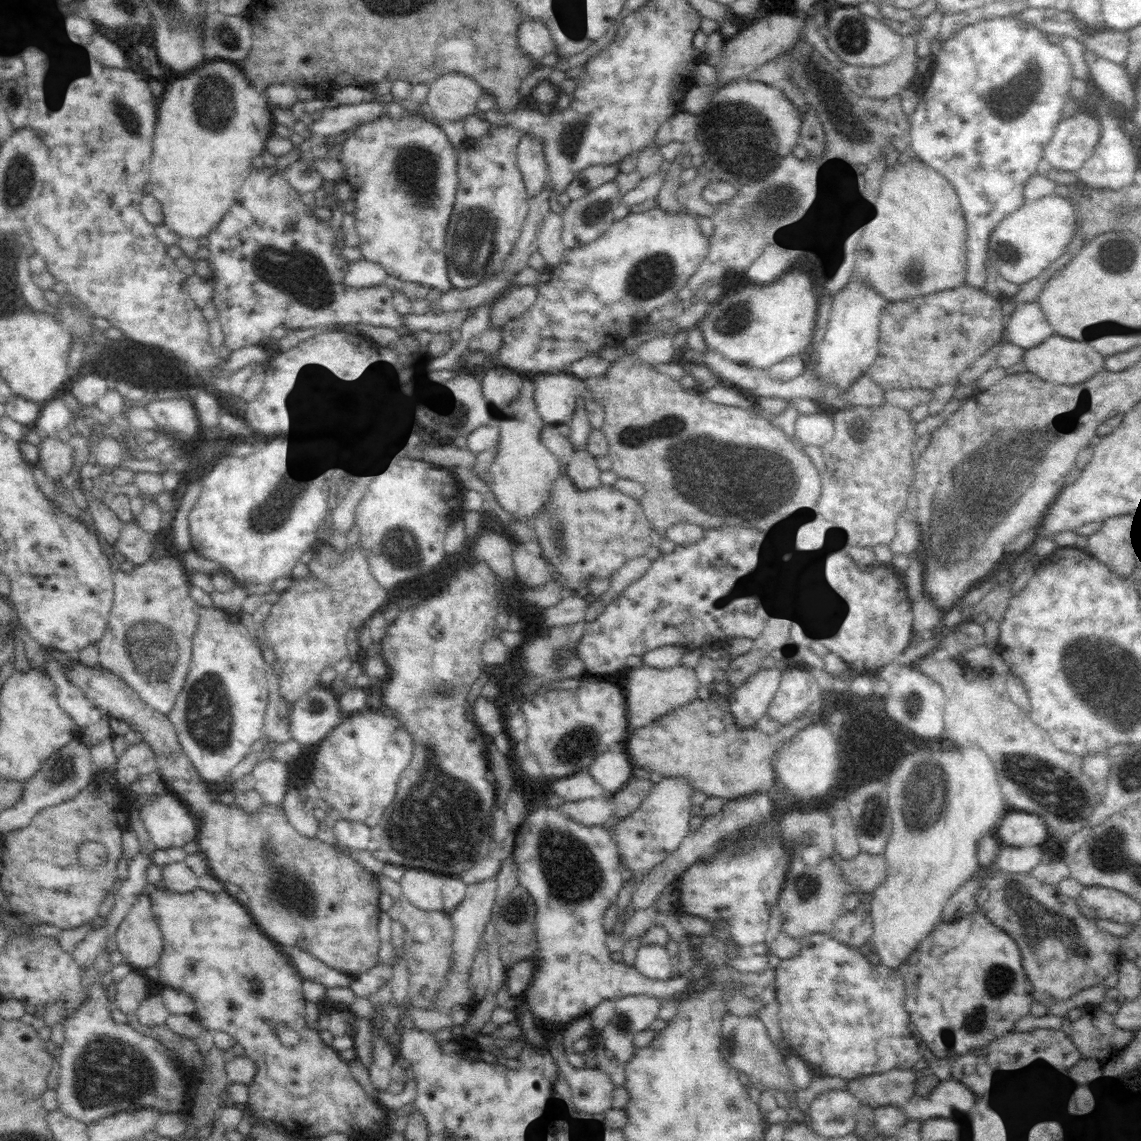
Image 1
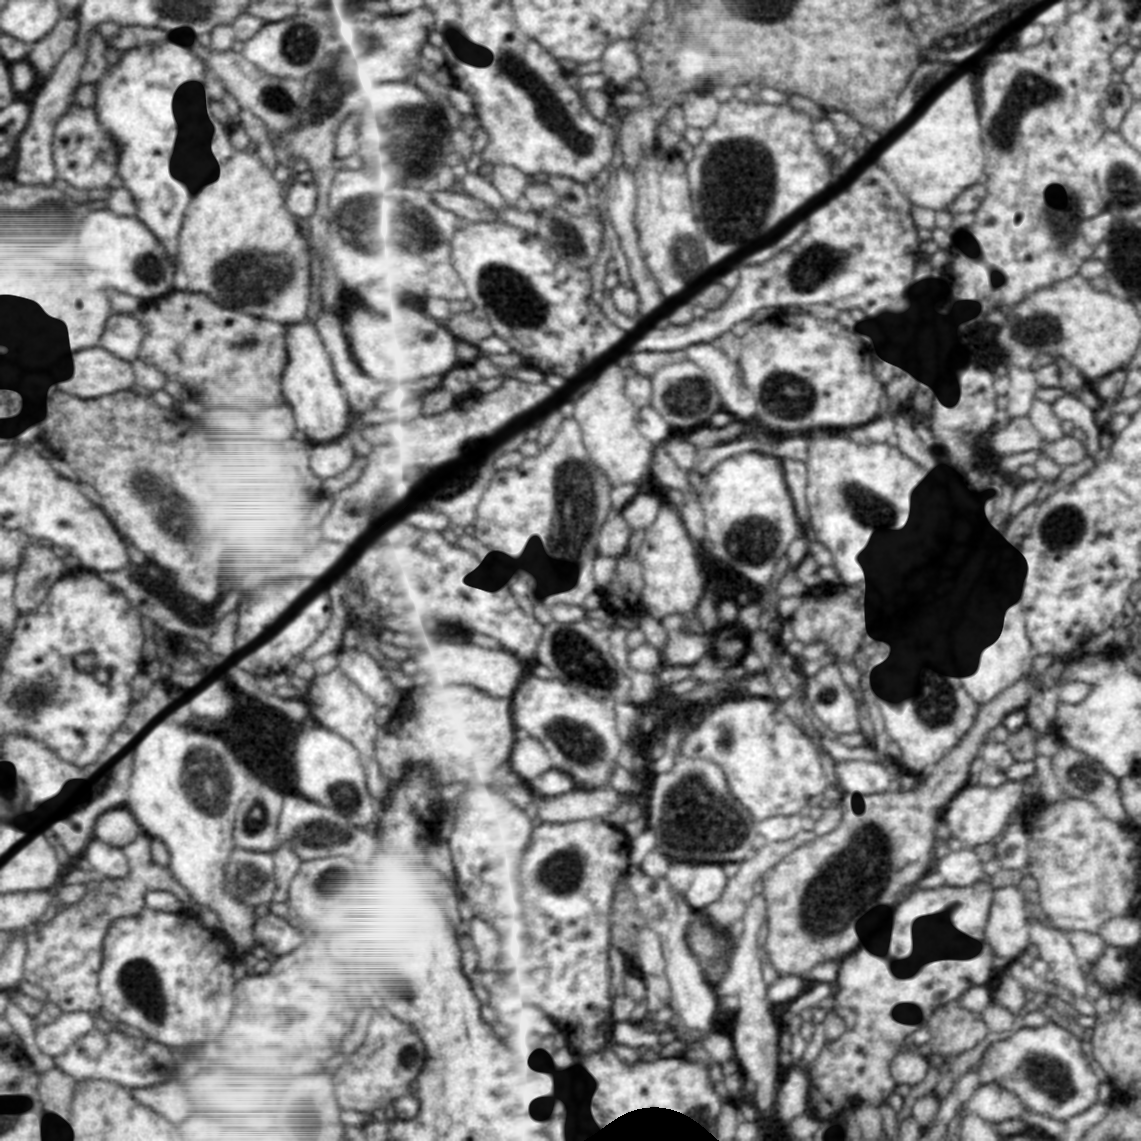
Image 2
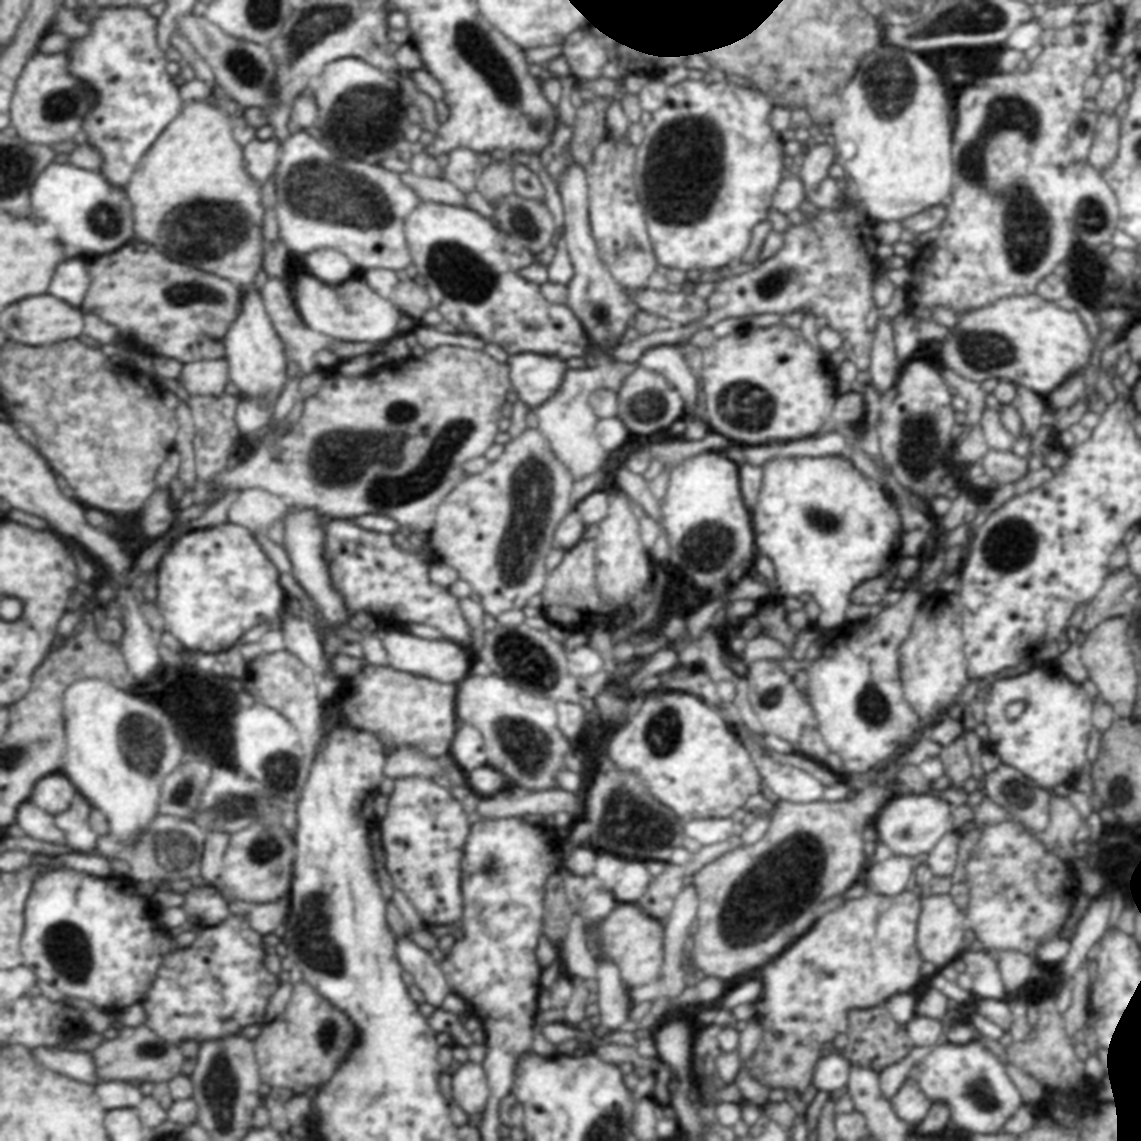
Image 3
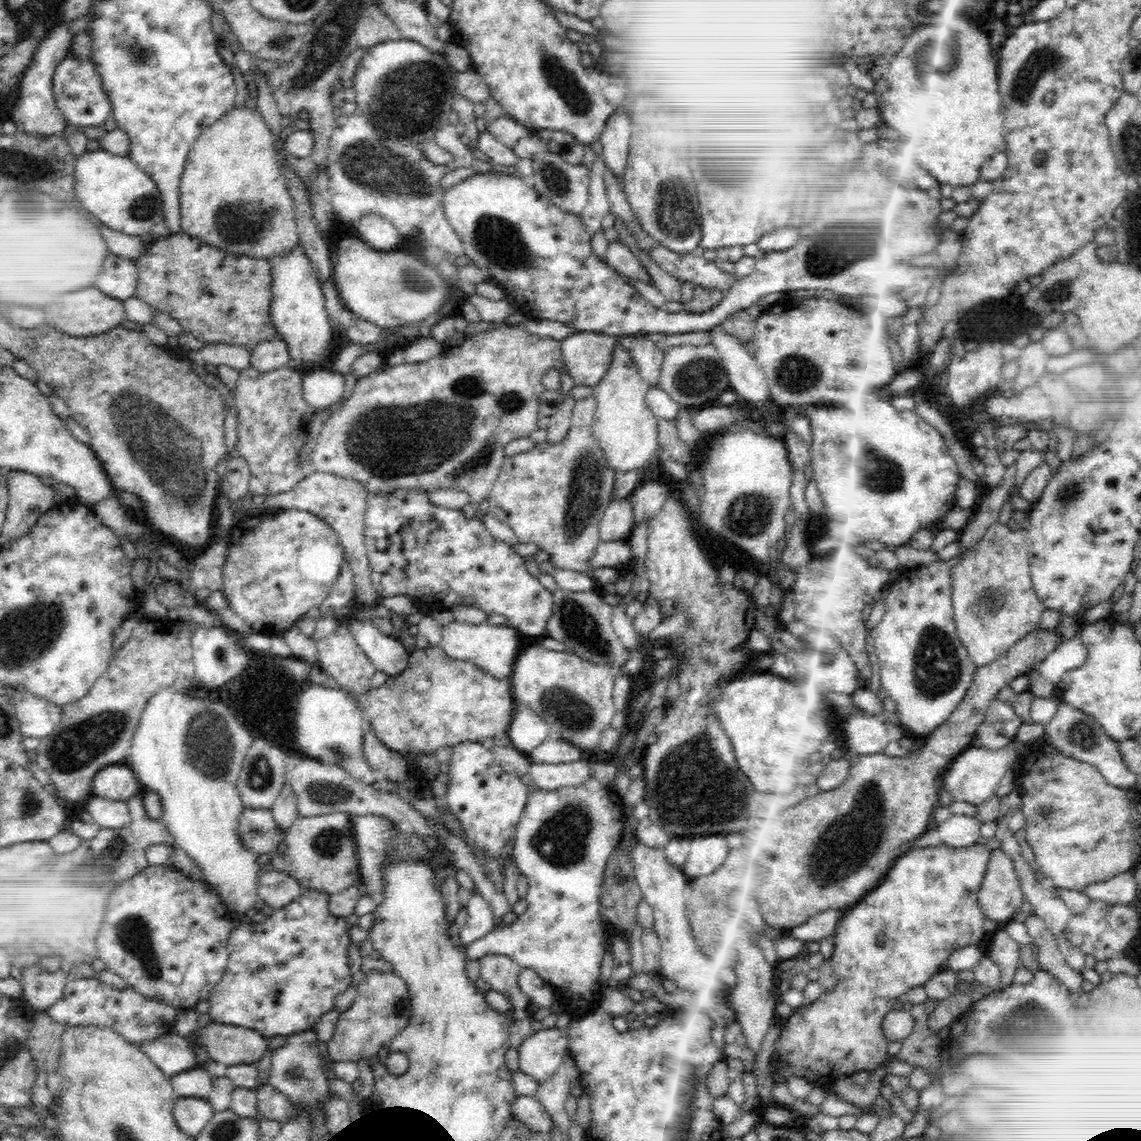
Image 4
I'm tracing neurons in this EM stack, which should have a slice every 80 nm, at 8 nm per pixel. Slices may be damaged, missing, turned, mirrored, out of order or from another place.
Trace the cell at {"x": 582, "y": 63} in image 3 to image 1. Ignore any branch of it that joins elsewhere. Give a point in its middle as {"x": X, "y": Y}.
{"x": 532, "y": 38}

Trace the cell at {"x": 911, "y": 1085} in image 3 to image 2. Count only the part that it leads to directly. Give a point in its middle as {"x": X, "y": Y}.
{"x": 994, "y": 1104}

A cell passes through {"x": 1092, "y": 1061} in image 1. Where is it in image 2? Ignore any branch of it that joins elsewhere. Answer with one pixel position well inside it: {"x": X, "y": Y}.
{"x": 56, "y": 1090}

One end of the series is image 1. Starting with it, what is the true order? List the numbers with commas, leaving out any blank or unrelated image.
1, 4, 2, 3

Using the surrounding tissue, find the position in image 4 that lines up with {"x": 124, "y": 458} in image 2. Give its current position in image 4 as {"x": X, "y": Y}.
{"x": 117, "y": 396}

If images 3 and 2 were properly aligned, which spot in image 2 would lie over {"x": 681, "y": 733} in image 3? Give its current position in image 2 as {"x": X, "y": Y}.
{"x": 745, "y": 733}

